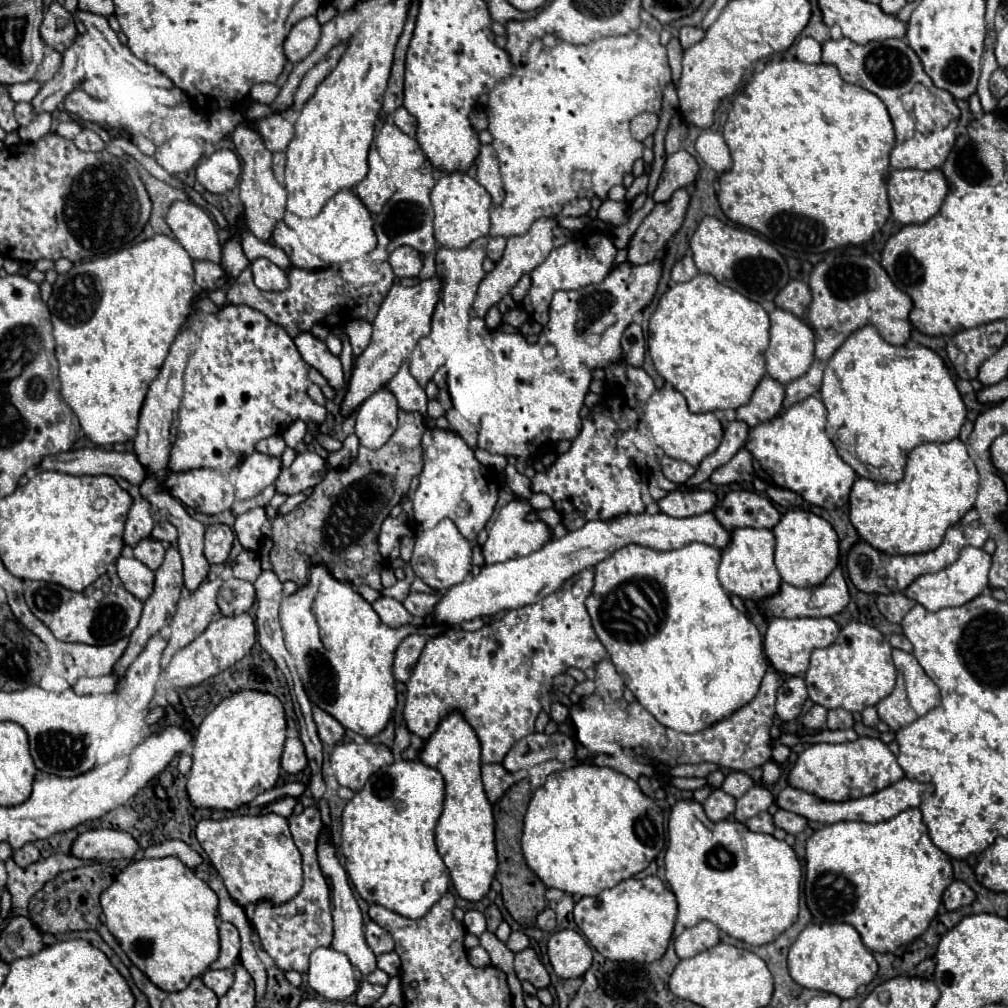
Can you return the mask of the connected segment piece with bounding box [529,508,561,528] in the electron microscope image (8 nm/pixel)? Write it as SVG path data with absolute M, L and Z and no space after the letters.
M549 508L549 510L539 510L535 514L529 514L529 520L543 520L551 528L555 528L561 522L561 514L555 508Z

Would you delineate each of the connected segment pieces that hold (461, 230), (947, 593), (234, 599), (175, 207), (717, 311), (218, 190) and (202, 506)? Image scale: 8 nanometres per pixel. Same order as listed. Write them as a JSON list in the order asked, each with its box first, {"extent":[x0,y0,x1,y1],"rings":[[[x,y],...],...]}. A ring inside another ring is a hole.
[{"extent":[431,172,489,248],"rings":[[[451,172],[445,174],[431,190],[431,202],[435,210],[435,240],[443,248],[467,248],[473,240],[489,234],[489,192],[469,174]]]},{"extent":[905,546,991,612],"rings":[[[967,546],[967,548],[961,550],[959,560],[953,562],[951,566],[947,566],[947,568],[935,572],[935,574],[919,576],[905,590],[905,596],[919,602],[929,612],[937,612],[937,610],[949,608],[949,606],[961,606],[961,604],[967,604],[969,600],[973,600],[975,596],[979,596],[987,588],[987,572],[989,572],[989,568],[991,568],[991,556],[983,548]]]},{"extent":[217,578,255,616],"rings":[[[229,578],[223,582],[217,594],[217,606],[223,616],[239,616],[247,612],[255,602],[255,588],[247,580]]]},{"extent":[167,200,221,262],"rings":[[[177,200],[169,208],[167,224],[193,260],[221,262],[221,244],[217,238],[217,227],[205,210],[191,202]]]},{"extent":[648,274,769,412],"rings":[[[697,274],[689,282],[671,286],[659,300],[659,306],[649,320],[648,351],[655,370],[687,398],[691,412],[713,412],[727,408],[737,410],[749,402],[755,386],[765,376],[769,326],[769,316],[761,304],[719,284],[709,274]]]},{"extent":[195,150,241,194],"rings":[[[217,150],[205,158],[197,170],[195,178],[213,194],[223,194],[231,190],[241,174],[241,162],[233,150]]]},{"extent":[165,470,235,514],"rings":[[[191,470],[183,474],[171,472],[165,486],[185,506],[201,514],[221,514],[235,502],[233,482],[215,470]]]}]

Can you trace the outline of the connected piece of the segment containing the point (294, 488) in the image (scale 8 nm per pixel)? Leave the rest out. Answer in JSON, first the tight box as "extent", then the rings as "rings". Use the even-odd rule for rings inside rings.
{"extent":[275,452,327,494],"rings":[[[303,452],[297,454],[293,464],[285,470],[281,470],[275,486],[281,494],[299,494],[307,488],[317,486],[327,474],[325,458],[321,458],[315,452]]]}

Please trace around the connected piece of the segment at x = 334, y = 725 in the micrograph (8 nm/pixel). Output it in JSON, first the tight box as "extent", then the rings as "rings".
{"extent":[313,706,345,746],"rings":[[[315,706],[313,708],[313,720],[317,724],[317,734],[319,734],[323,744],[331,744],[333,746],[333,744],[337,744],[343,738],[345,728],[331,714],[327,714],[325,710]]]}

